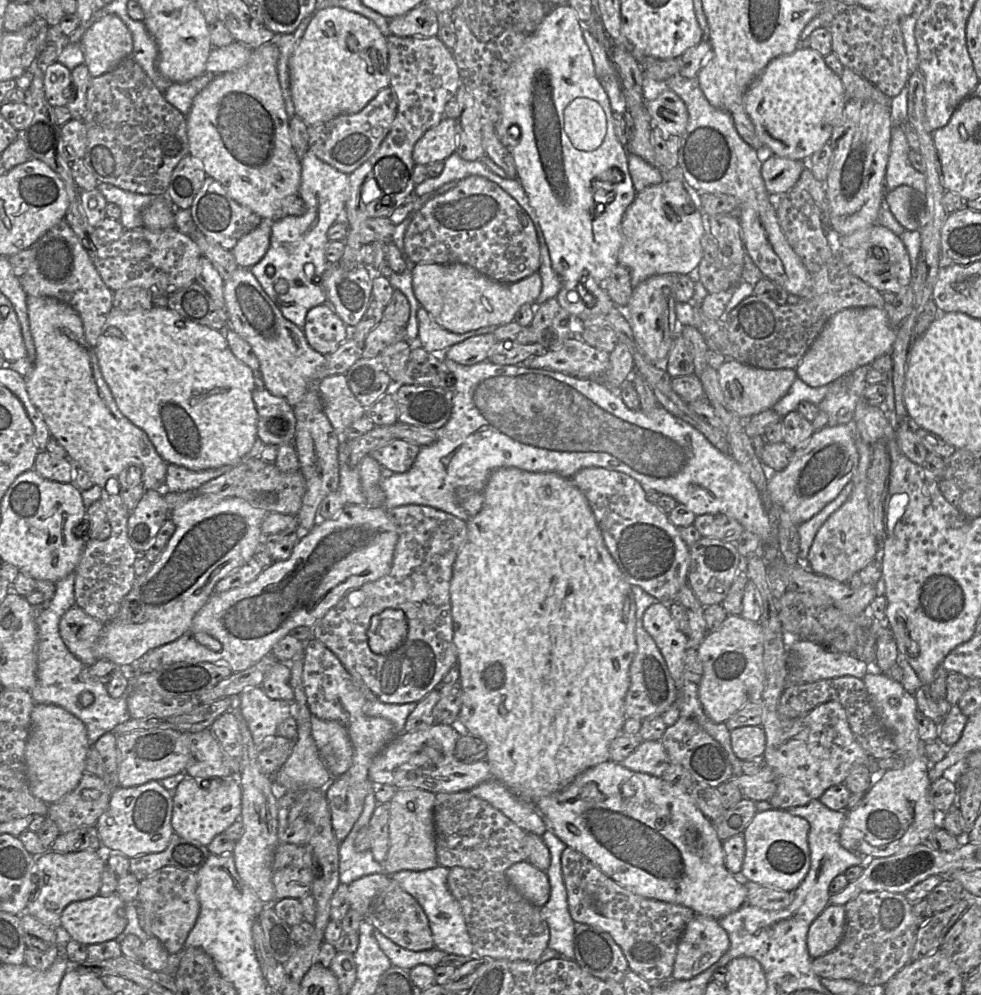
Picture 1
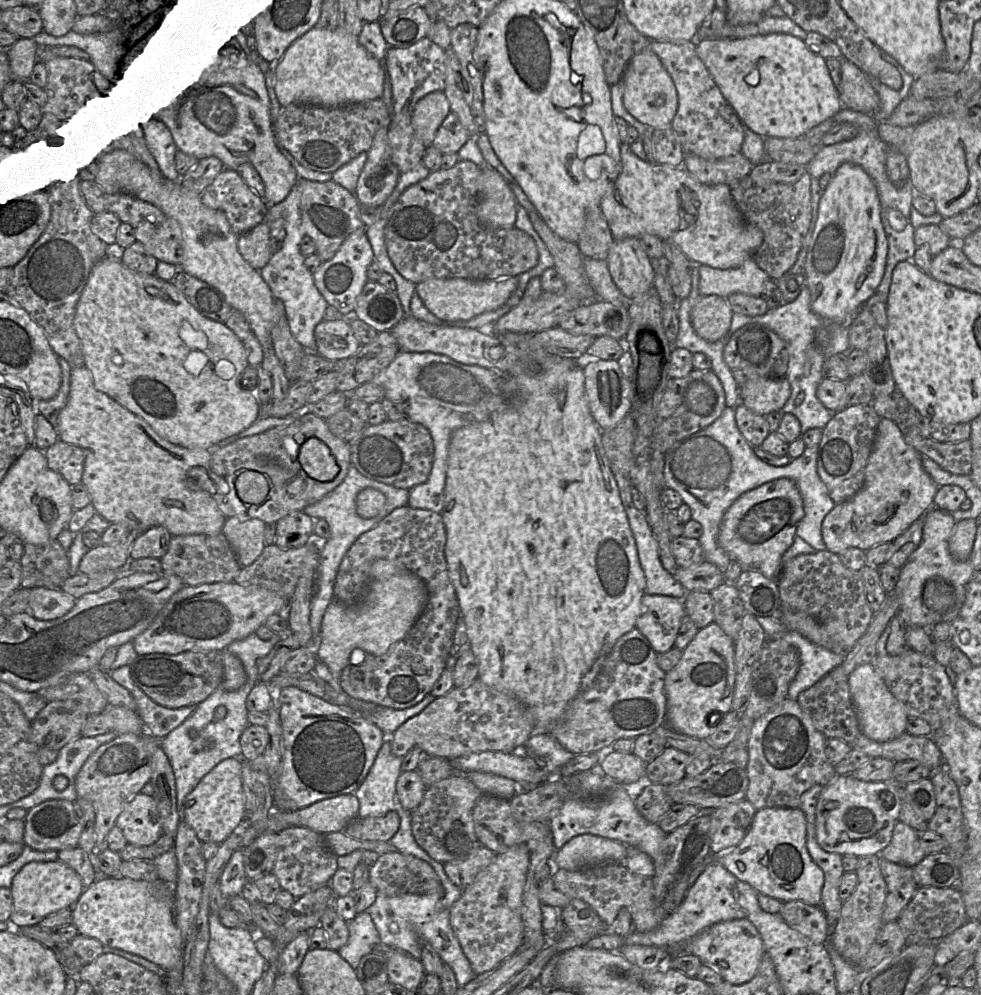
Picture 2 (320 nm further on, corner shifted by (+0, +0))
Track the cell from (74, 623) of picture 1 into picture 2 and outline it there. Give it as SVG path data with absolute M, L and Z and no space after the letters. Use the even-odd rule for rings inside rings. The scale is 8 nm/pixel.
M35 587L31 589L28 612L39 620L52 620L69 612L76 599L60 589Z

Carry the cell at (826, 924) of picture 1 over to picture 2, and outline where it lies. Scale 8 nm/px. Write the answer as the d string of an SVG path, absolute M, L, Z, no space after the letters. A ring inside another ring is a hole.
M765 807L757 810L742 841L716 857L729 872L750 884L758 893L782 902L800 900L821 906L824 873L807 850L806 817L799 807Z

